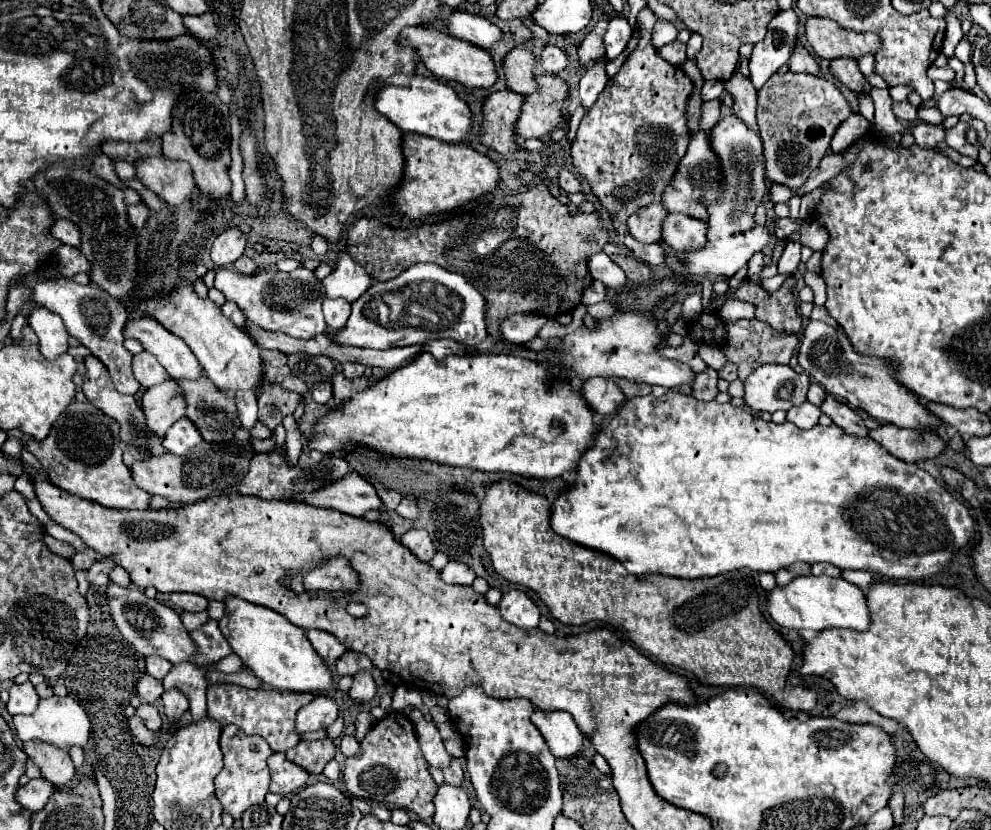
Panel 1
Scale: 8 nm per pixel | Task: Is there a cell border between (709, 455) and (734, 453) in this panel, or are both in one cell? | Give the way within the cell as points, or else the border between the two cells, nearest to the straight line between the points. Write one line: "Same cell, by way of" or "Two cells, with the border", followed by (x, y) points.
Same cell, by way of (715, 454)

